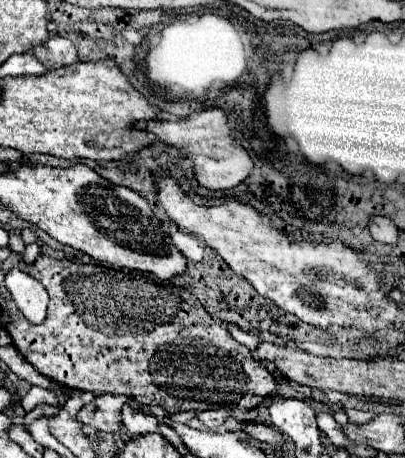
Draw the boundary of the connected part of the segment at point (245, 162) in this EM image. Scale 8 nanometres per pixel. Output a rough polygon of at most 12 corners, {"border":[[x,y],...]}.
{"border":[[220,109],[146,129],[192,161],[198,185],[242,183],[254,163]]}

